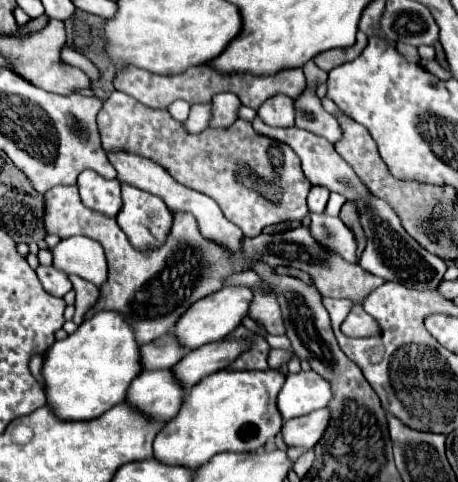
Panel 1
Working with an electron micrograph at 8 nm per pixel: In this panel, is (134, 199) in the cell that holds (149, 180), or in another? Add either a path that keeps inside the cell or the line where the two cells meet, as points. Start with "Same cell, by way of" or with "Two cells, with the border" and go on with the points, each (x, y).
Two cells, with the border (122, 184), (134, 186), (139, 190), (144, 190), (149, 194), (153, 194), (153, 196), (158, 196), (167, 205), (169, 212), (172, 215), (174, 215)

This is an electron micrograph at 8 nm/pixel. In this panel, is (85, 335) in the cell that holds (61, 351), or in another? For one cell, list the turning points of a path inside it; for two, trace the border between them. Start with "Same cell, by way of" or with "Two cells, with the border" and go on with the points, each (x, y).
Same cell, by way of (72, 341)

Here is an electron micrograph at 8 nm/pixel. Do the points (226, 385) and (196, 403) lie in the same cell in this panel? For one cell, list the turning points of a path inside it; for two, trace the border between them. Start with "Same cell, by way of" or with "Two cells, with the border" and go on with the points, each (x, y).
Same cell, by way of (198, 403)

